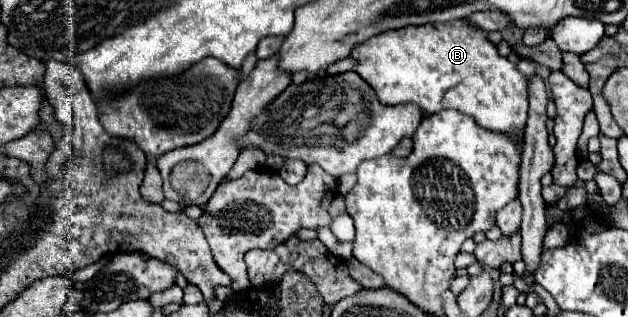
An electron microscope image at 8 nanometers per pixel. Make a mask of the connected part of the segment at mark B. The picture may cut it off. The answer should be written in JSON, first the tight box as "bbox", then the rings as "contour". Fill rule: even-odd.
{"bbox":[351,20,527,132],"contour":[[[453,20],[449,24],[409,26],[383,36],[373,36],[365,44],[353,48],[351,58],[357,60],[355,72],[375,88],[381,104],[415,102],[425,114],[435,114],[443,108],[453,108],[475,118],[475,122],[487,130],[519,132],[527,120],[527,78],[515,68],[513,62],[497,54],[495,44],[487,38],[487,32],[469,24],[467,20]]]}

